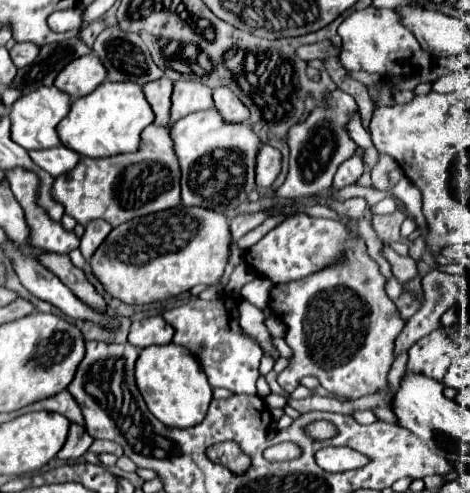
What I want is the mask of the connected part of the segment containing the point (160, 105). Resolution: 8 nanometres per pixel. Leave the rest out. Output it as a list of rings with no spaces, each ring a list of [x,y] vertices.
[[[159,78],[157,82],[147,82],[143,86],[143,92],[155,112],[155,124],[167,126],[169,120],[169,108],[171,108],[171,92],[173,92],[173,82],[169,78]]]

